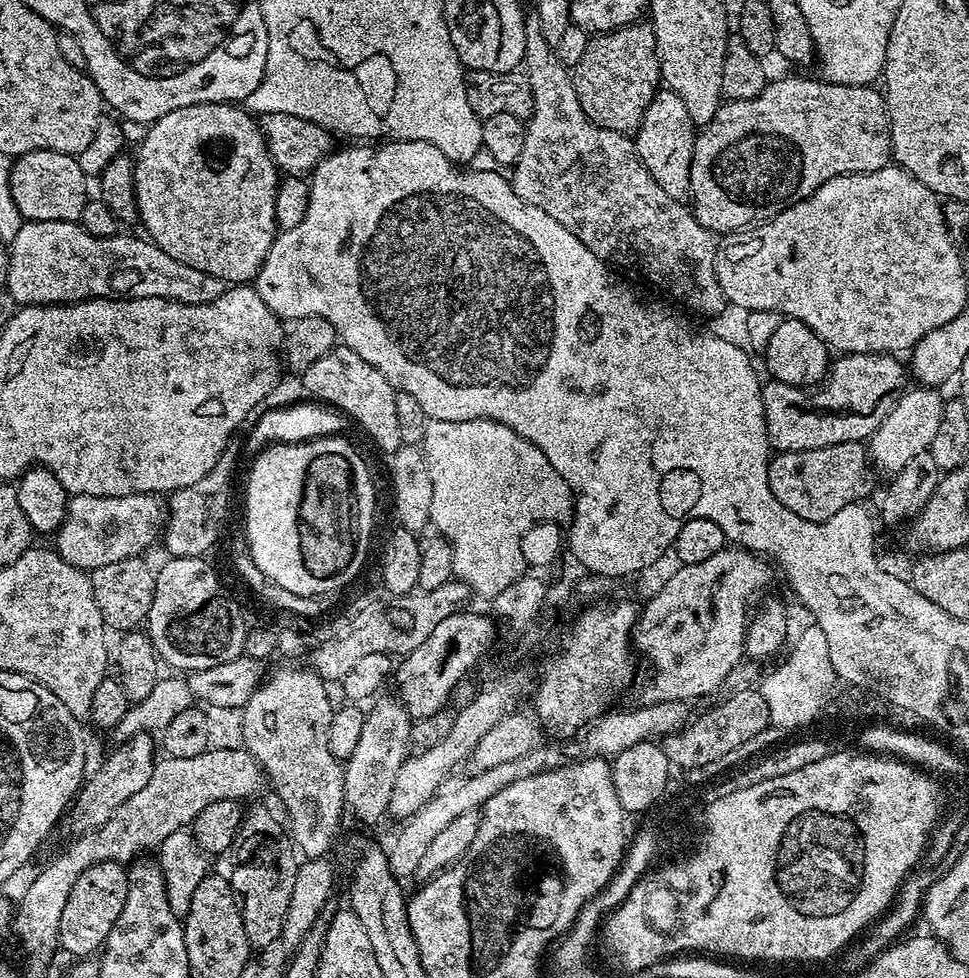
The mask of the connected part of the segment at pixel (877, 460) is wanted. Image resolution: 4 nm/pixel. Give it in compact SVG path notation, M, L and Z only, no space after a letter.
M912 386L909 387L894 402L890 414L882 418L882 422L872 431L870 437L870 460L877 469L895 474L910 462L917 454L929 451L934 434L938 431L938 422L942 419L945 397L940 397L935 387Z

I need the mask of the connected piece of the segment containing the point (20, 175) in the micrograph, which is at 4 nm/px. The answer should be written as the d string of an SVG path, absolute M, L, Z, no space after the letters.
M34 150L15 157L8 181L14 206L18 206L24 220L79 221L84 203L90 198L89 181L79 168L77 157L58 154L54 150Z

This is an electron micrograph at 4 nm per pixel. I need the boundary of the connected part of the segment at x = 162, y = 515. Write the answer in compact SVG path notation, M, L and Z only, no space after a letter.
M143 492L142 494L126 494L125 496L72 496L60 529L54 533L55 551L62 559L70 562L70 566L91 570L110 566L110 562L122 562L122 558L144 556L152 543L159 541L166 523L166 504L159 495Z

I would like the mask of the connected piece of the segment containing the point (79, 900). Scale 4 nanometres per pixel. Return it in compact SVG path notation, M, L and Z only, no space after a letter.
M107 860L85 870L82 878L74 882L70 898L66 898L60 919L59 947L65 948L72 958L88 958L99 953L108 941L110 930L114 930L114 922L118 922L118 914L122 914L122 906L126 906L127 889L128 868L125 865Z

